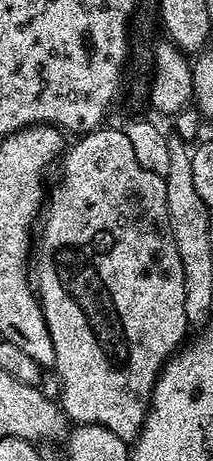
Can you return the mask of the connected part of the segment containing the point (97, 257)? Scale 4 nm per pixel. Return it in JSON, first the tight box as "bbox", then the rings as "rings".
{"bbox":[35,127,191,443],"rings":[[[102,127],[76,138],[63,155],[61,165],[61,186],[52,190],[43,213],[45,230],[40,230],[35,241],[35,289],[41,299],[41,310],[47,327],[51,331],[51,343],[55,343],[55,372],[61,376],[61,397],[59,404],[68,420],[79,425],[102,425],[126,443],[132,442],[145,425],[149,413],[153,388],[170,357],[186,344],[185,332],[191,329],[184,307],[183,264],[179,259],[179,248],[173,238],[169,222],[167,187],[165,178],[155,171],[147,171],[139,159],[135,159],[135,147],[127,139],[124,128]]]}

